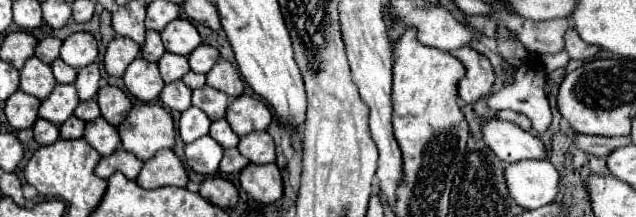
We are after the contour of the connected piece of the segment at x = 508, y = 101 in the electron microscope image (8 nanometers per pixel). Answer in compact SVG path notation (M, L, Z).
M520 65L512 85L506 85L486 97L490 111L516 109L532 119L532 127L542 137L550 123L552 113L546 99L546 73L532 65Z

